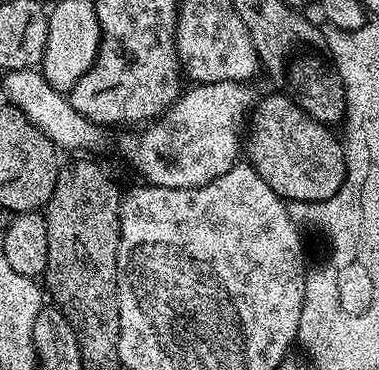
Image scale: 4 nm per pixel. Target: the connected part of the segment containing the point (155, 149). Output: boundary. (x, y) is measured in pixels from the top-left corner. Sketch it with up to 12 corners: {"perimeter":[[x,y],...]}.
{"perimeter":[[249,82],[187,86],[119,137],[151,187],[192,189],[239,162]]}

